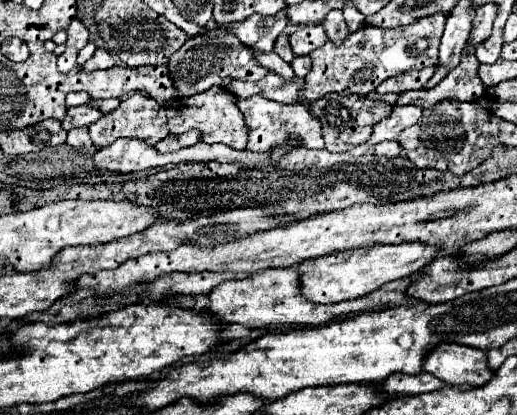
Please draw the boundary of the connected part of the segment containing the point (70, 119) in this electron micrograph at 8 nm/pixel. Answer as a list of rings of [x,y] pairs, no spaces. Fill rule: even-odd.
[[[78,105],[78,107],[70,107],[66,111],[66,117],[62,119],[62,127],[66,131],[74,129],[74,127],[86,127],[94,121],[98,121],[102,117],[102,113],[96,109],[96,107],[90,107],[90,105]]]

